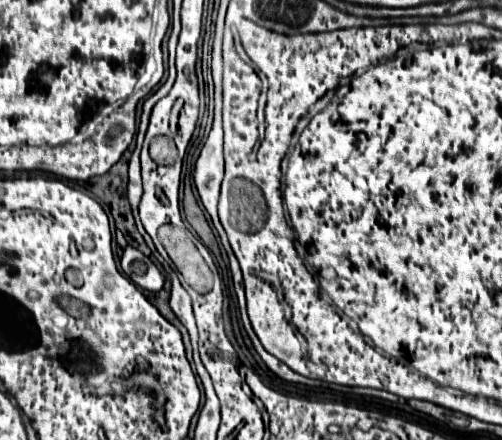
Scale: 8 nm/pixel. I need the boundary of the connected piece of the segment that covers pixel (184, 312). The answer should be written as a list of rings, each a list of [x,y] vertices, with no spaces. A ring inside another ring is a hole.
[[[170,269],[168,277],[172,281],[172,291],[170,291],[170,309],[174,311],[174,315],[180,319],[180,323],[188,329],[192,345],[196,347],[198,341],[198,331],[196,331],[196,321],[194,321],[194,313],[192,313],[192,301],[190,295],[186,293],[186,289],[180,285],[176,273]]]

